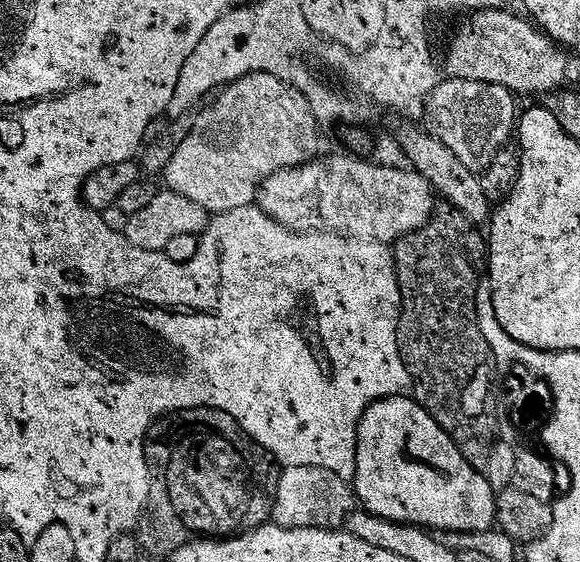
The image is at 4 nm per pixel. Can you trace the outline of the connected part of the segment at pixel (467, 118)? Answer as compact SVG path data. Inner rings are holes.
M454 78L444 79L435 87L435 92L429 101L429 112L439 120L439 128L443 128L443 140L447 140L447 145L451 144L449 150L453 150L456 161L468 168L468 173L486 173L495 163L500 155L505 151L500 148L502 144L506 149L503 140L507 140L507 132L511 132L512 124L517 122L517 112L515 115L516 93L510 92L505 86L493 86L485 82L469 82L468 80L457 80Z

